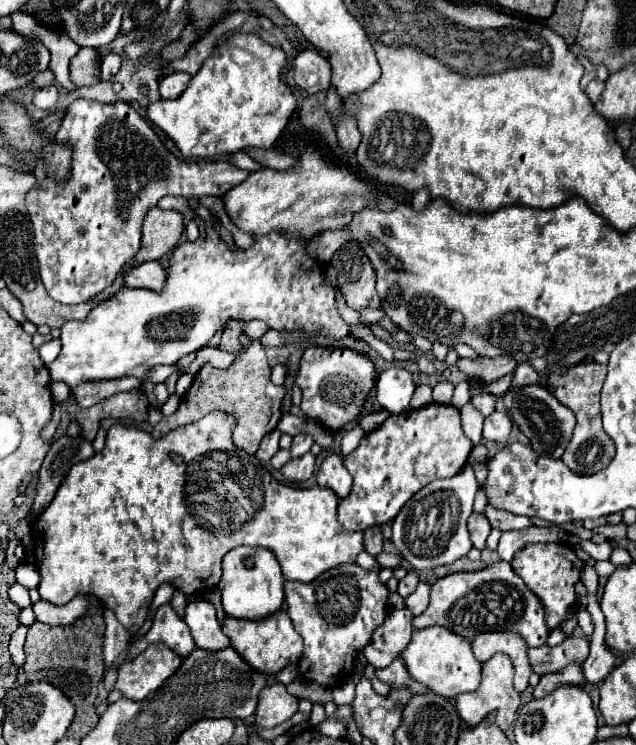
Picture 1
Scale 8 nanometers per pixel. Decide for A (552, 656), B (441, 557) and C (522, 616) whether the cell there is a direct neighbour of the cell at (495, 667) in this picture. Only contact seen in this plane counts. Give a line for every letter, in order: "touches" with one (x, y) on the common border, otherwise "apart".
A: apart
B: apart
C: apart

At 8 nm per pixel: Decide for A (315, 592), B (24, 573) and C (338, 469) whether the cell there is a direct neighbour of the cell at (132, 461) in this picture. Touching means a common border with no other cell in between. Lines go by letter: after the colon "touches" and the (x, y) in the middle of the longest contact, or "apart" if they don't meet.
A: touches (320, 573)
B: touches (38, 572)
C: touches (330, 488)

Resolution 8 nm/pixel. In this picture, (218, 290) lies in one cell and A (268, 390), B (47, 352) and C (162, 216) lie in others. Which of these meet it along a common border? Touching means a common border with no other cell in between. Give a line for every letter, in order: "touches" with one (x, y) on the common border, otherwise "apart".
A: touches (247, 320)
B: touches (58, 353)
C: touches (176, 247)

